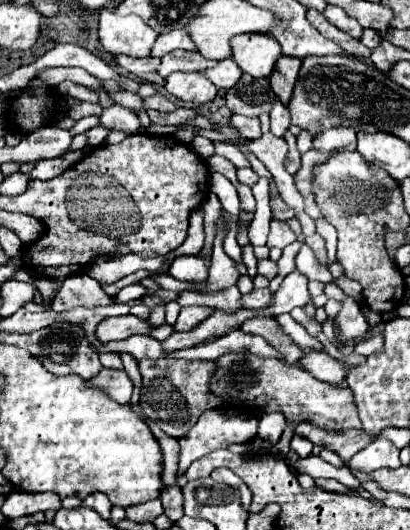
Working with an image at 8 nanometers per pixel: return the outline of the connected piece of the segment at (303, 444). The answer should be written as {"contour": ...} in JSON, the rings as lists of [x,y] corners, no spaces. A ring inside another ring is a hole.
{"contour":[[[294,436],[294,438],[292,438],[292,442],[290,442],[290,448],[292,448],[292,450],[296,450],[300,458],[310,456],[310,454],[312,454],[312,446],[314,446],[314,444],[312,444],[310,440],[302,438],[302,436]]]}

